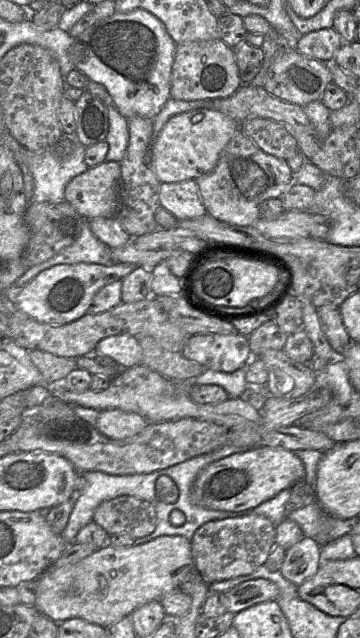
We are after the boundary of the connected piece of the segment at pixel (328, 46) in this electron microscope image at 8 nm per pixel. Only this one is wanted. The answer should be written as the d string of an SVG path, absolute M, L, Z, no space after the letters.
M330 27L300 36L295 49L320 62L332 63L335 53L342 44L343 40L340 34Z

